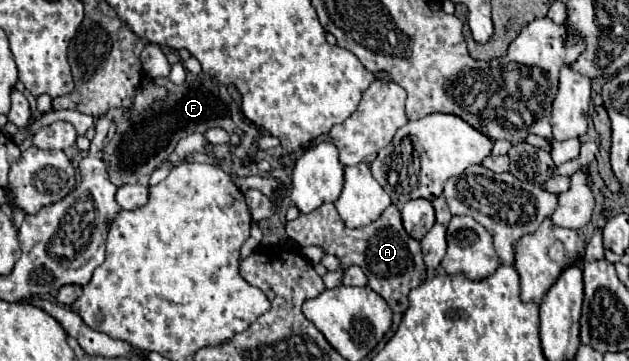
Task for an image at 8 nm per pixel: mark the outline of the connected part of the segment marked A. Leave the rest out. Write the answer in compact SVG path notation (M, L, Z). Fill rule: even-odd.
M324 203L318 209L314 209L312 213L300 215L298 219L288 221L286 235L300 247L318 245L318 247L322 247L322 251L326 255L338 257L340 269L324 275L326 289L338 287L344 273L352 265L358 265L358 267L362 267L364 275L368 277L368 287L372 291L376 291L378 295L382 295L394 313L406 313L406 309L410 307L408 293L426 281L426 265L422 259L420 241L416 241L414 237L410 237L404 231L400 211L394 203L376 221L372 221L370 225L360 227L360 229L348 229L342 223L342 219L338 217L334 203Z

